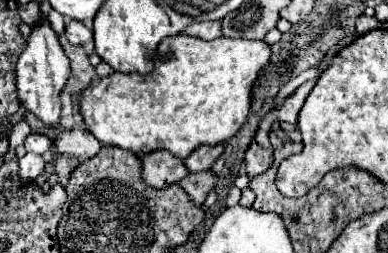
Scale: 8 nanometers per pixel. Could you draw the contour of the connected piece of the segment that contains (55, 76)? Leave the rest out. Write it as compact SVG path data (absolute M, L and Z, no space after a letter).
M46 16L42 18L42 26L32 28L26 50L20 54L16 64L16 94L18 102L26 112L32 112L44 124L54 126L60 120L60 92L70 78L70 62L58 42L56 32L50 28Z

